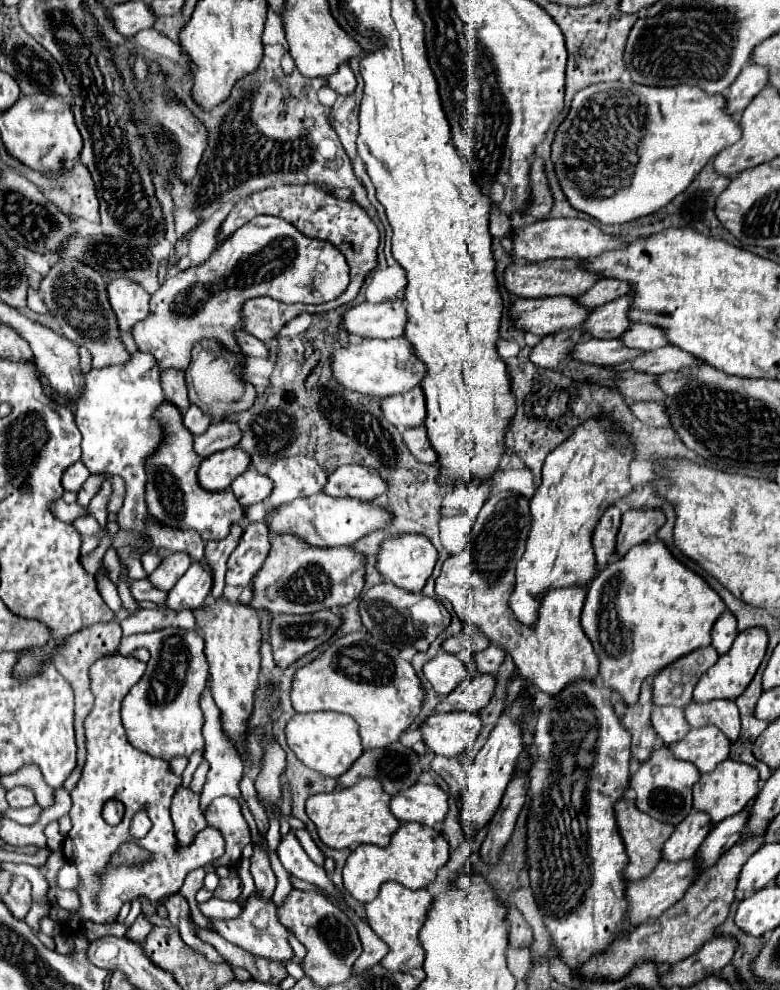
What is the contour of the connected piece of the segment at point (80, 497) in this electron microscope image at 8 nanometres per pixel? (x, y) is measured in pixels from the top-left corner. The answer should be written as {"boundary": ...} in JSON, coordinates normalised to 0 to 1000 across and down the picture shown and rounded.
{"boundary":[[[117,480],[117,482],[106,488],[104,496],[99,498],[99,508],[101,508],[104,512],[112,512],[112,510],[114,510],[114,506],[119,504],[119,500],[127,496],[129,488],[132,488],[132,484],[129,484],[127,480]]]}

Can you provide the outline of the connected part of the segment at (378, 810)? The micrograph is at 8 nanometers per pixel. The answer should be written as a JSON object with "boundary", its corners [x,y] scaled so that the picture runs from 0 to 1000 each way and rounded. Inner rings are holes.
{"boundary":[[[463,787],[458,793],[432,797],[424,801],[399,803],[394,807],[394,823],[406,835],[409,847],[424,858],[447,857],[454,860],[463,853],[496,856],[501,843],[512,837],[512,829],[496,819],[496,807],[501,807],[486,791],[478,787]]]}

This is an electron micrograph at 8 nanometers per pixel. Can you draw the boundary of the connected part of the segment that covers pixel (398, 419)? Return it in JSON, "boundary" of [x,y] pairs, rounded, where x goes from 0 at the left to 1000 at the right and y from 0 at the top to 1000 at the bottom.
{"boundary":[[[529,391],[522,397],[494,401],[488,403],[488,415],[509,433],[540,431],[545,425],[545,399],[540,391]]]}

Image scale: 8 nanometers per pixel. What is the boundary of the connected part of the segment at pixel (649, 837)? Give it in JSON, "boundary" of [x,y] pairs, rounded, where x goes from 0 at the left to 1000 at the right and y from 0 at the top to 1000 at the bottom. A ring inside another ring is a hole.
{"boundary":[[[799,805],[788,811],[788,827],[791,827],[796,847],[801,852],[804,866],[806,866],[806,874],[799,880],[799,888],[804,888],[804,890],[822,888],[822,886],[827,886],[837,880],[837,874],[842,874],[847,870],[847,856],[858,847],[863,835],[845,831],[842,827],[832,827],[832,823],[824,823],[814,815],[814,809],[806,807],[806,805]]]}

